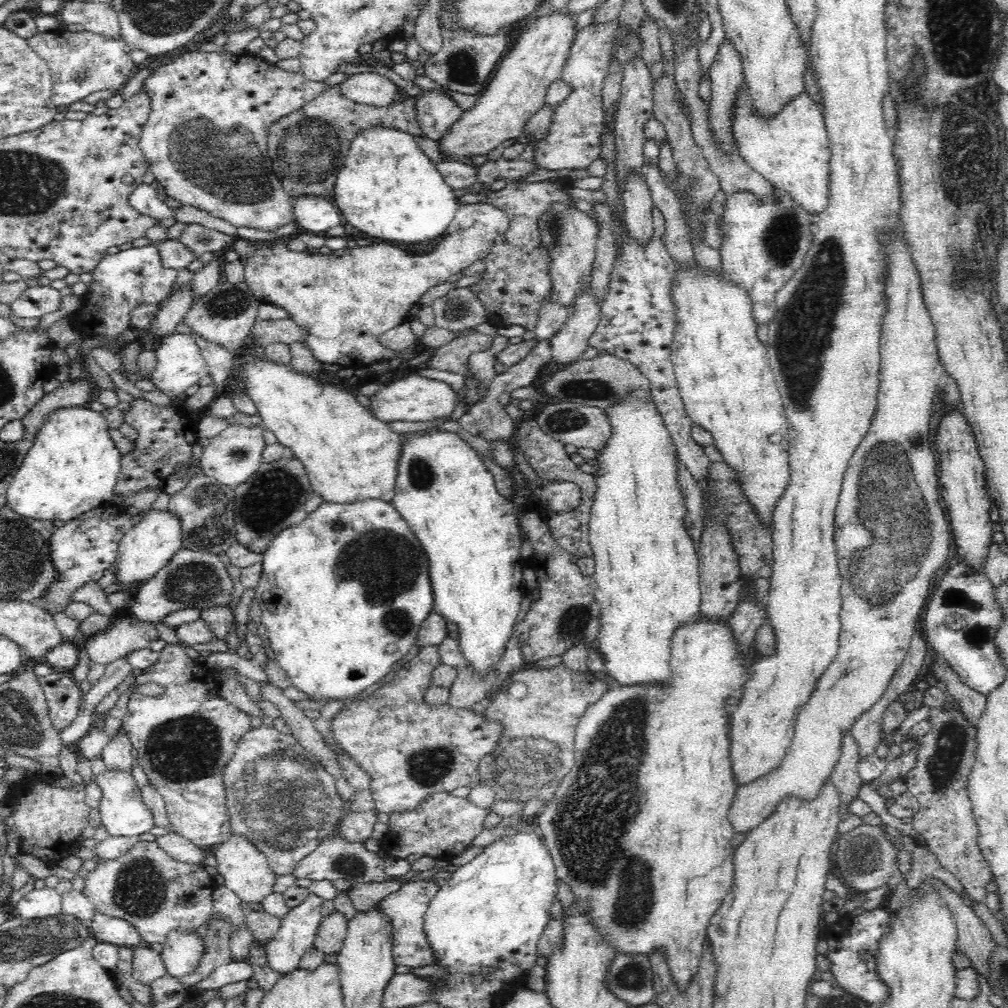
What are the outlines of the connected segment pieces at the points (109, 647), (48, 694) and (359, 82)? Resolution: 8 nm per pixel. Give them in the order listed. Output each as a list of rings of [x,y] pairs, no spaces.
[[[115,614],[110,626],[83,640],[94,664],[110,664],[128,652],[142,648],[159,653],[168,642],[147,621]]]
[[[62,671],[52,672],[38,678],[42,687],[47,705],[49,717],[55,730],[61,731],[74,722],[83,692],[79,684],[71,674]]]
[[[370,72],[352,74],[339,85],[341,93],[348,100],[374,105],[375,108],[378,105],[392,104],[399,90],[388,78]]]

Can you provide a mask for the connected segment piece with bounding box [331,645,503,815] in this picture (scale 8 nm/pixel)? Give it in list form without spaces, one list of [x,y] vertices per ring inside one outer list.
[[[437,645],[422,647],[418,654],[394,673],[393,678],[359,703],[347,704],[332,718],[332,734],[342,750],[370,775],[372,799],[378,811],[404,814],[418,810],[429,796],[452,792],[480,783],[480,760],[498,747],[503,723],[490,719],[484,708],[456,708],[455,705],[428,705],[423,699],[431,685],[431,674],[441,663]]]

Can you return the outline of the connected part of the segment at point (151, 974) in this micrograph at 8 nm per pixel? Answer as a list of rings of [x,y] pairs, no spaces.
[[[148,945],[133,948],[132,976],[136,981],[149,985],[166,973],[167,970],[160,953]]]

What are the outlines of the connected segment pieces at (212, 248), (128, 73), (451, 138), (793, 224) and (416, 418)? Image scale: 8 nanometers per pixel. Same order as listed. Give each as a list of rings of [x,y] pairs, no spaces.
[[[188,224],[182,231],[178,240],[194,253],[194,265],[198,265],[201,254],[204,252],[224,252],[235,241],[235,237],[218,232],[202,224]]]
[[[90,31],[39,32],[27,39],[27,43],[48,63],[53,79],[52,102],[62,110],[100,90],[121,91],[138,70],[130,57],[132,50],[122,39],[106,39]]]
[[[566,6],[548,9],[542,18],[530,22],[530,26],[518,38],[518,44],[502,59],[488,90],[477,98],[475,105],[455,120],[437,140],[443,158],[487,155],[502,142],[523,133],[526,122],[545,104],[548,87],[563,75],[568,55],[574,43],[576,14]]]
[[[773,190],[777,203],[760,203],[754,193],[740,191],[727,195],[726,208],[722,214],[721,232],[723,243],[720,248],[723,270],[727,272],[734,287],[742,289],[752,302],[752,317],[759,326],[768,325],[776,315],[775,298],[777,293],[790,281],[794,273],[802,266],[810,250],[815,231],[813,217],[808,211],[801,210],[785,191]]]
[[[417,372],[388,385],[381,385],[380,392],[372,398],[372,416],[380,423],[393,421],[426,422],[448,417],[456,408],[456,391],[446,382],[420,376]]]

